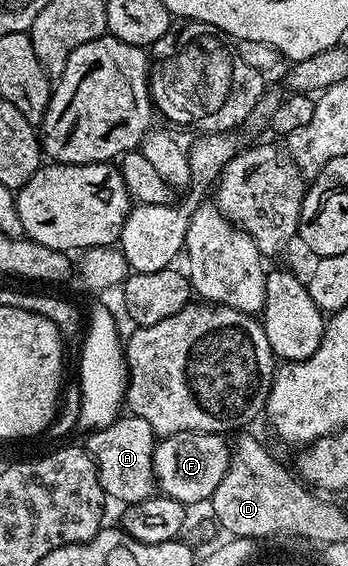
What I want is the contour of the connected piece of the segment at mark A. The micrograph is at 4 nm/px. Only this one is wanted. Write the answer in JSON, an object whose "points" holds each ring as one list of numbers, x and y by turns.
{"points":[[120,415,116,421,109,426,102,427,100,430,94,430,87,434,88,445,86,452,92,456,92,462,96,465,100,486,104,489,105,498,112,497,124,505,133,505,139,501,145,501,147,497,153,496,157,492,156,476,152,470,152,456,156,450,157,434,153,433,150,423,146,419,134,417,131,415]]}

